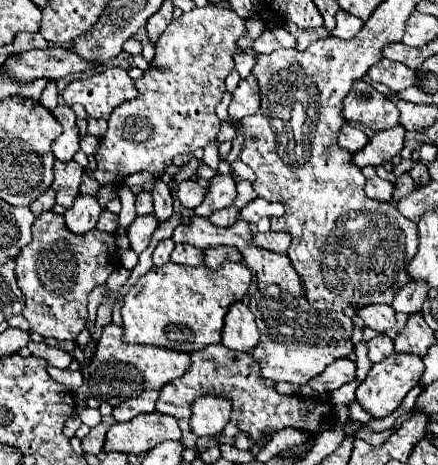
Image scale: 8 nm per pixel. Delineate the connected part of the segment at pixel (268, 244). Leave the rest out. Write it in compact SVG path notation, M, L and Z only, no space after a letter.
M265 232L265 234L255 234L253 242L265 250L271 250L271 252L279 252L283 254L289 244L291 244L291 236L285 232Z

